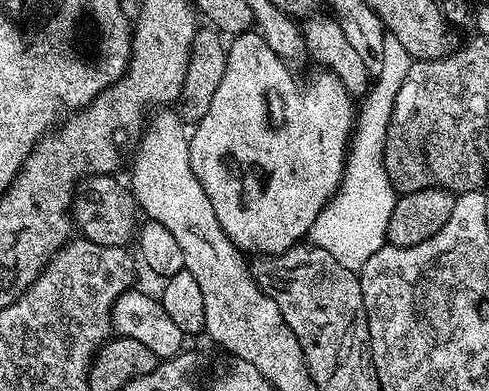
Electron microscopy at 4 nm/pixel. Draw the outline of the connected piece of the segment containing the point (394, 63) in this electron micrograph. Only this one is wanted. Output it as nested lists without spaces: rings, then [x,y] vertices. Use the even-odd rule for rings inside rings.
[[[386,35],[382,70],[376,73],[375,83],[368,89],[363,108],[361,110],[360,107],[355,120],[356,128],[346,155],[345,176],[336,195],[312,224],[309,235],[310,243],[327,250],[341,266],[356,272],[387,242],[387,224],[397,193],[387,176],[385,166],[386,126],[389,125],[399,90],[407,78],[410,63],[411,57],[399,42],[399,38]]]

